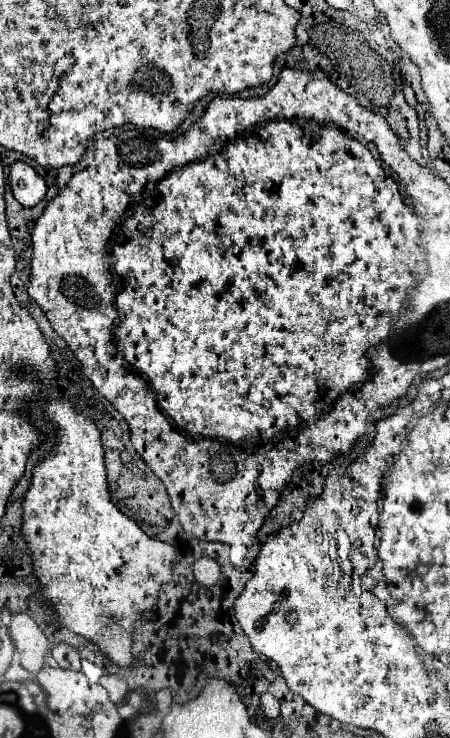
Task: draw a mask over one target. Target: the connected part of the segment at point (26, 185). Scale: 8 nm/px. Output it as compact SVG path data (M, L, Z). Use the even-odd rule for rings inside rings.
M24 161L10 167L10 185L16 201L24 207L34 207L46 197L46 181Z

